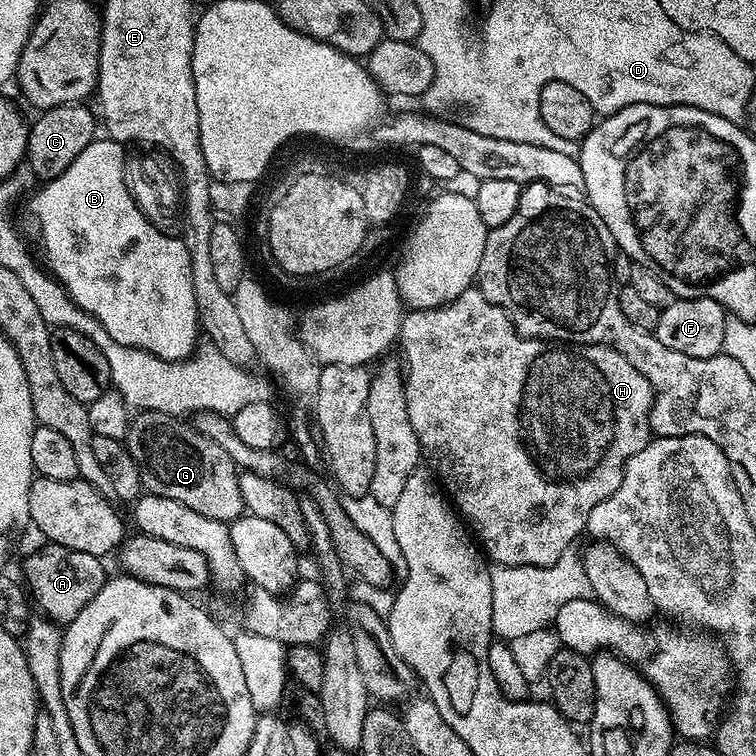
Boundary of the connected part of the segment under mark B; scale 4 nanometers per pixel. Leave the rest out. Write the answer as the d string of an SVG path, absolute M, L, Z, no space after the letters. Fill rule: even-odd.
M100 138L93 140L90 146L86 146L86 150L82 150L82 154L78 154L78 158L74 158L74 162L70 162L70 166L61 176L49 180L43 185L44 193L42 193L43 188L39 193L39 196L41 195L40 232L44 235L44 252L48 255L49 265L47 264L47 267L50 269L51 275L59 280L61 286L67 288L68 292L72 295L72 301L82 310L89 312L103 326L106 334L110 338L114 338L114 342L118 342L122 346L141 348L163 360L187 359L197 347L197 345L195 346L196 334L198 336L194 288L191 286L190 256L181 250L180 244L165 242L164 236L150 234L150 230L146 226L142 226L144 220L139 220L132 213L132 204L126 202L124 187L118 186L118 180L122 177L122 172L118 168L118 152L121 150L121 145L115 142L103 144L102 140Z

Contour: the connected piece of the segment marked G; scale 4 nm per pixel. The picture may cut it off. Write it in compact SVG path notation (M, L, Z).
M140 410L131 417L126 443L140 471L141 485L151 495L174 498L206 518L231 522L245 515L240 472L230 454L184 422L169 412Z

